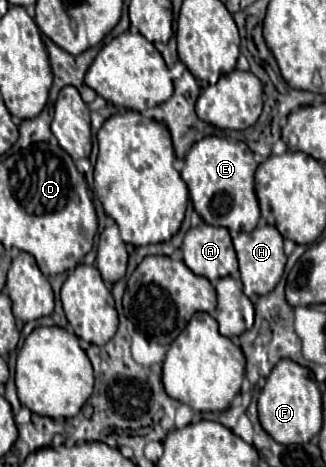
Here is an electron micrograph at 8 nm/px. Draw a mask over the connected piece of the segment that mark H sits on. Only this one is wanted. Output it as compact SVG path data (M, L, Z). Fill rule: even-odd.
M263 225L251 233L241 232L233 239L233 246L239 259L239 271L241 281L245 285L245 295L251 297L271 293L279 283L287 262L287 257L283 253L283 237L279 235L279 231L275 231L275 227L271 225Z

